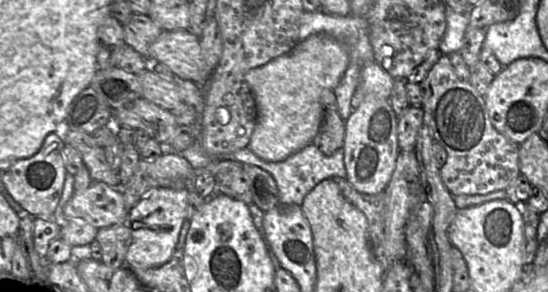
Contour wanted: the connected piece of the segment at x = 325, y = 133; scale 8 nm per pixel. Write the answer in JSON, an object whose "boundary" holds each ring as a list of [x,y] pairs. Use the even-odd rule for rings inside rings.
{"boundary":[[[324,110],[321,126],[312,144],[329,156],[344,146],[344,137],[345,122],[338,112]]]}

